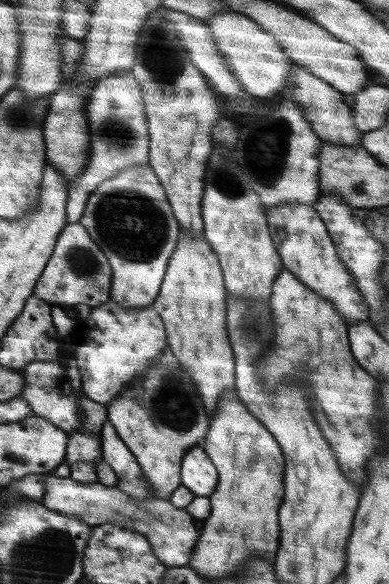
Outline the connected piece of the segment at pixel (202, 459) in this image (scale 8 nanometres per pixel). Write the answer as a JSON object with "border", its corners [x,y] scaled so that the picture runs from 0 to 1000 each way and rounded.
{"border":[[[517,760],[501,762],[470,784],[468,830],[501,849],[535,851],[550,844],[560,813],[550,793]]]}

